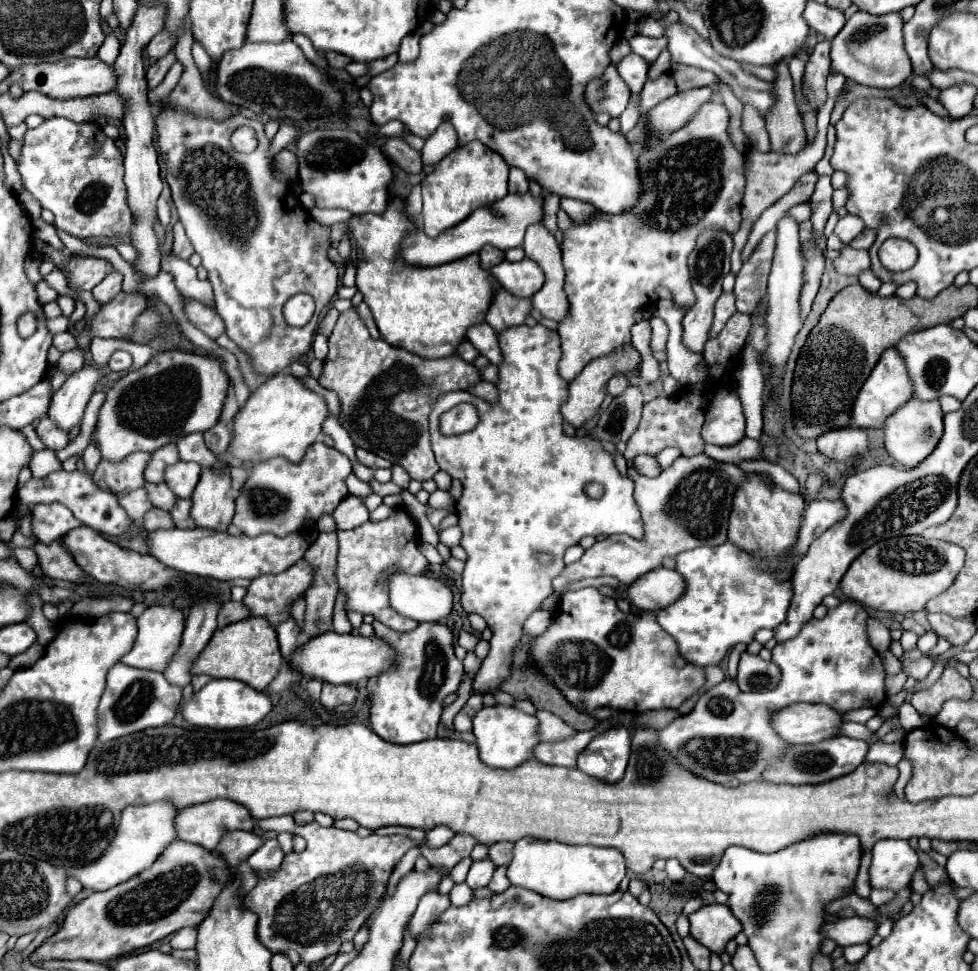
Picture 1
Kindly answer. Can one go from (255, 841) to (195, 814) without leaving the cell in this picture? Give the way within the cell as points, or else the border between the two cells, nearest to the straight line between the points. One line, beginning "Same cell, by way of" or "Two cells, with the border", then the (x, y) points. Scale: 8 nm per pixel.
Two cells, with the border (214, 850), (218, 846), (220, 839), (224, 836), (224, 833), (228, 833), (228, 831), (255, 831)

